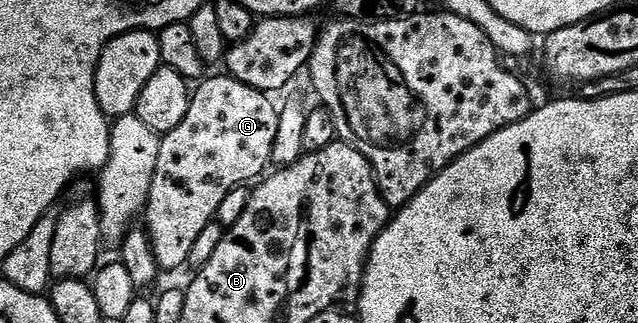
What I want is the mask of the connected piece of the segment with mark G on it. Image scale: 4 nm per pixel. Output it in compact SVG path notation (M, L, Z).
M229 74L222 75L208 75L192 91L185 118L159 142L157 170L145 209L145 231L164 273L187 264L201 230L218 217L215 215L227 195L242 184L258 181L271 164L279 121L277 104L268 93L253 90Z

